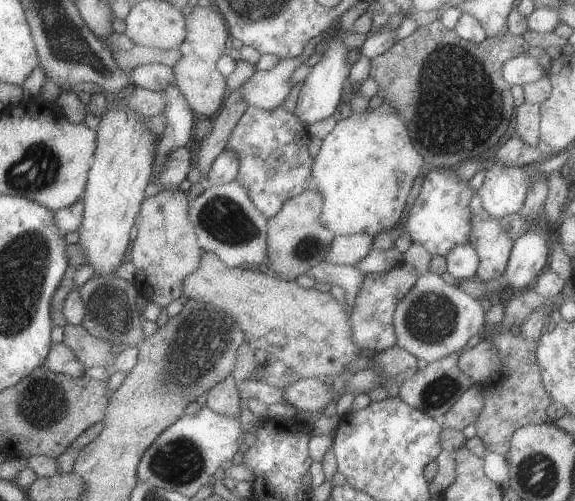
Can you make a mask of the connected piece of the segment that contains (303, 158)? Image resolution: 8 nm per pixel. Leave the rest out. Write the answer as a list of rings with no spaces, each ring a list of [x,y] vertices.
[[[248,106],[225,142],[225,150],[233,152],[239,162],[234,182],[246,190],[253,206],[266,219],[271,218],[285,200],[313,186],[313,160],[307,152],[310,136],[305,127],[295,114],[283,107],[261,110]]]

